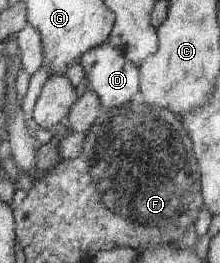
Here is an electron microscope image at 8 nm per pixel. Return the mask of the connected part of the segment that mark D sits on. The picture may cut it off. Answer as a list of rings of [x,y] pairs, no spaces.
[[[109,43],[84,53],[78,63],[84,68],[87,91],[96,93],[104,109],[116,109],[138,99],[141,91],[139,67],[128,61],[118,49]]]

